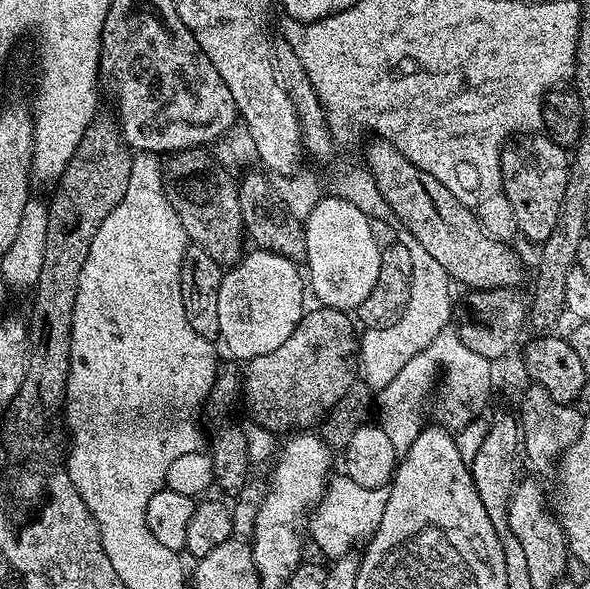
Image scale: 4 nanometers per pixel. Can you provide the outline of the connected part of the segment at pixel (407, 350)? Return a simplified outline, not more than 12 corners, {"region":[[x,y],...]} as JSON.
{"region":[[402,229],[406,308],[361,332],[361,382],[377,393],[452,323],[452,280]]}

